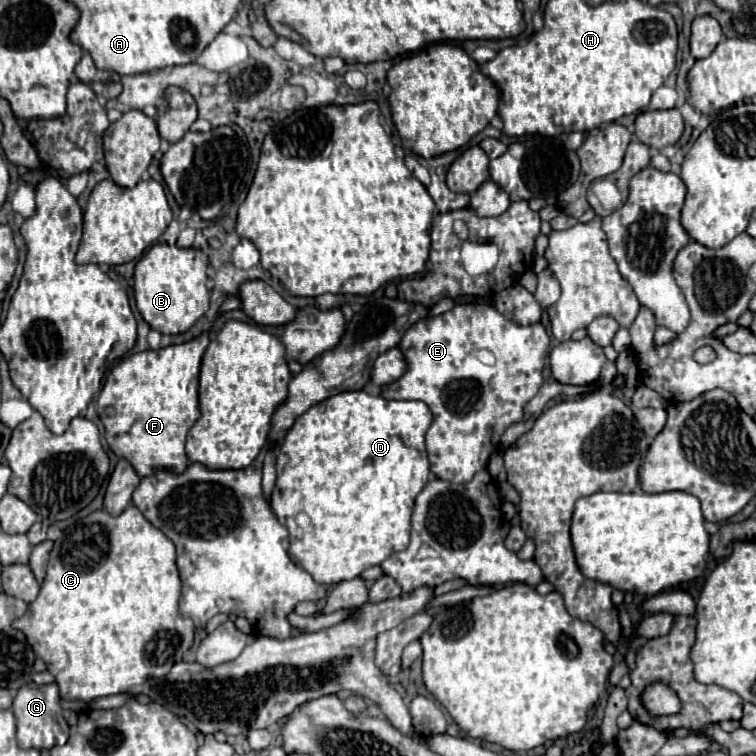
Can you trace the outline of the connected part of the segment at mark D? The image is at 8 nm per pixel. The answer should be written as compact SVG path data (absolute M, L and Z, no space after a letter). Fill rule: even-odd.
M345 391L345 393L337 393L317 405L313 405L309 411L305 411L301 417L295 419L291 431L285 437L285 449L283 443L279 445L279 453L277 453L277 483L271 495L271 507L277 515L277 519L287 527L289 531L289 557L293 559L293 563L297 563L299 567L303 567L317 583L325 583L325 585L335 585L339 581L345 579L355 579L361 575L361 571L379 565L381 561L385 561L391 553L403 551L409 545L409 533L411 533L411 511L413 511L413 503L415 497L421 493L421 489L425 487L427 479L429 479L429 461L427 461L427 449L425 449L425 433L431 427L433 417L431 411L425 403L421 401L389 401L383 397L373 397L365 391ZM299 513L305 513L309 517L307 527L299 527L295 517Z

